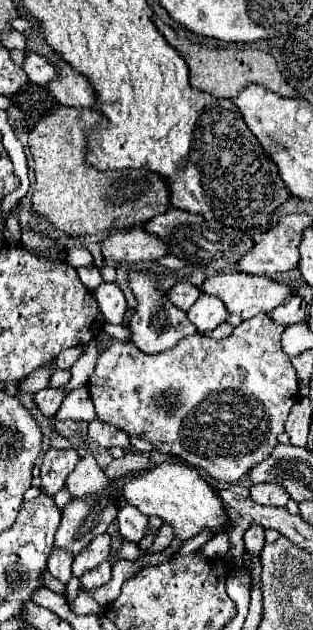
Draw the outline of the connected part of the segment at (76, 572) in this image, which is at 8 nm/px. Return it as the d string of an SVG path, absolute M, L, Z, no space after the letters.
M109 534L95 536L95 540L91 540L91 544L75 558L75 562L73 562L73 576L81 578L87 570L91 570L97 564L101 564L103 560L107 560L109 544L111 544L111 536Z

